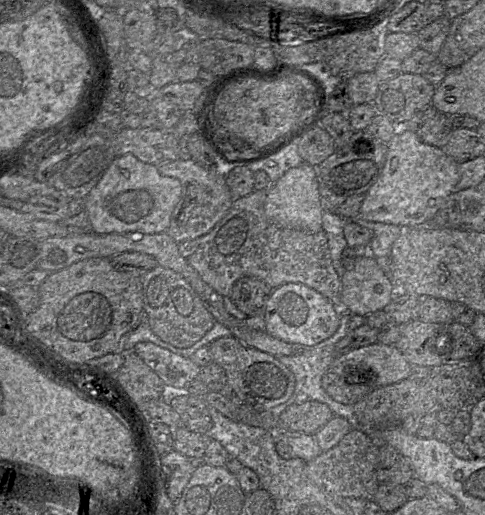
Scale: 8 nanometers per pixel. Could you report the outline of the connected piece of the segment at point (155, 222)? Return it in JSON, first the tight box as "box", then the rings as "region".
{"box":[85,154,182,235],"region":[[[132,154],[117,156],[97,185],[85,198],[85,207],[89,215],[92,232],[96,234],[147,235],[166,232],[173,211],[182,197],[181,182],[162,175],[158,167],[145,163]]]}

